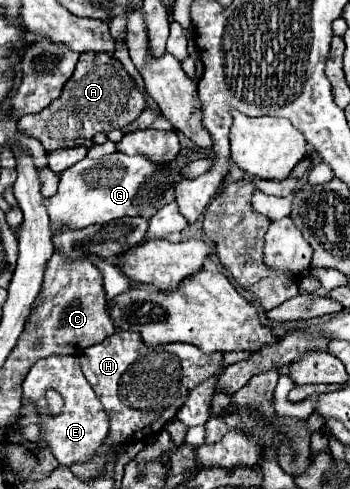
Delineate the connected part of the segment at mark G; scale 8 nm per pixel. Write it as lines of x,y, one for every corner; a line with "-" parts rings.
114,152
102,160
84,158
60,174
58,192
52,198
46,198
52,230
60,224
68,224
72,228
108,224
122,216
152,218
162,206
176,200
174,188
184,180
182,168
188,164
190,160
184,154
178,154
168,164
156,164
142,154
128,156
122,152

